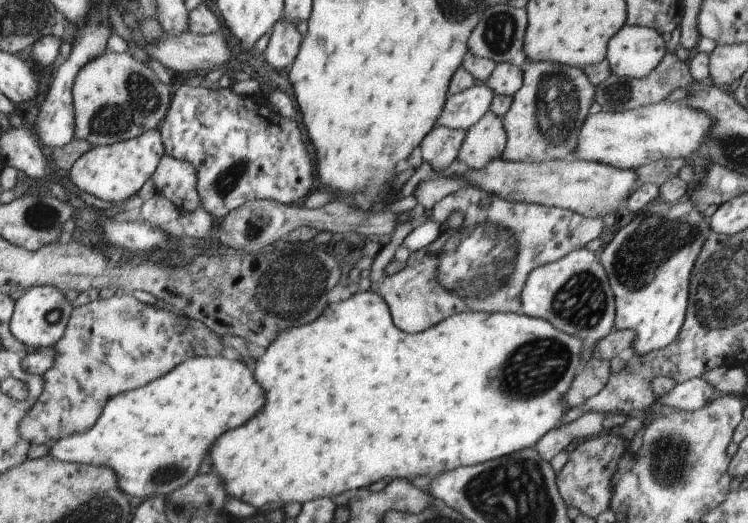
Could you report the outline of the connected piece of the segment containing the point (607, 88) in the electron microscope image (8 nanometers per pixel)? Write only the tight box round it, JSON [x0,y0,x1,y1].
[594,53,693,112]

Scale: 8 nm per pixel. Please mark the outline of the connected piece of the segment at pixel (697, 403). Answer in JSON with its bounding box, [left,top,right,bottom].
[657,377,717,411]

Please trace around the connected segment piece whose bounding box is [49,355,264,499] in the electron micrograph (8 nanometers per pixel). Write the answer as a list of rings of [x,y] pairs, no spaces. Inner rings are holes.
[[[194,356],[182,362],[156,382],[148,383],[111,398],[104,406],[100,420],[82,434],[62,438],[49,448],[49,455],[66,462],[82,462],[87,465],[104,466],[116,470],[120,478],[120,490],[128,496],[147,499],[156,495],[168,496],[180,490],[199,475],[204,456],[220,434],[242,426],[264,406],[264,392],[254,382],[252,372],[241,359]]]

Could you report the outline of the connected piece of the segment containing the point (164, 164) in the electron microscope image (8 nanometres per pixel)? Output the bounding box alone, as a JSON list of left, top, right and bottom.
[152,154,202,212]

